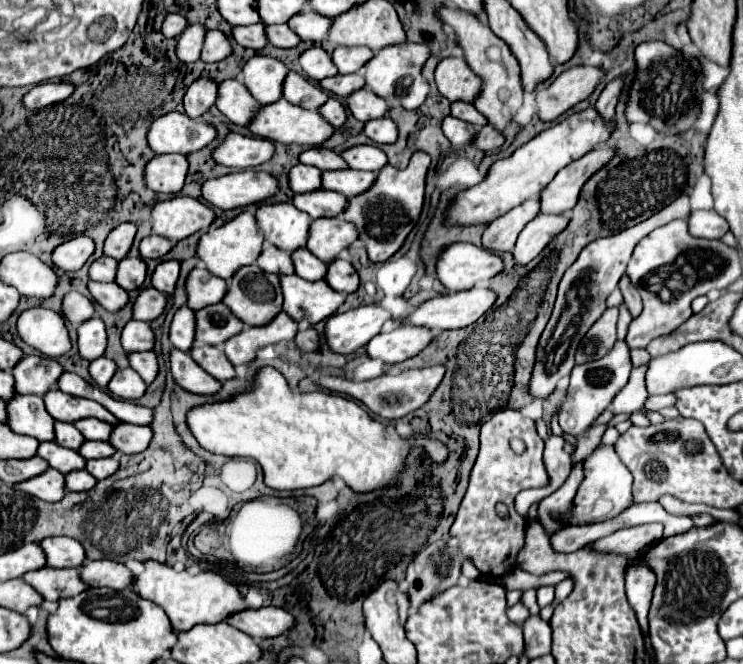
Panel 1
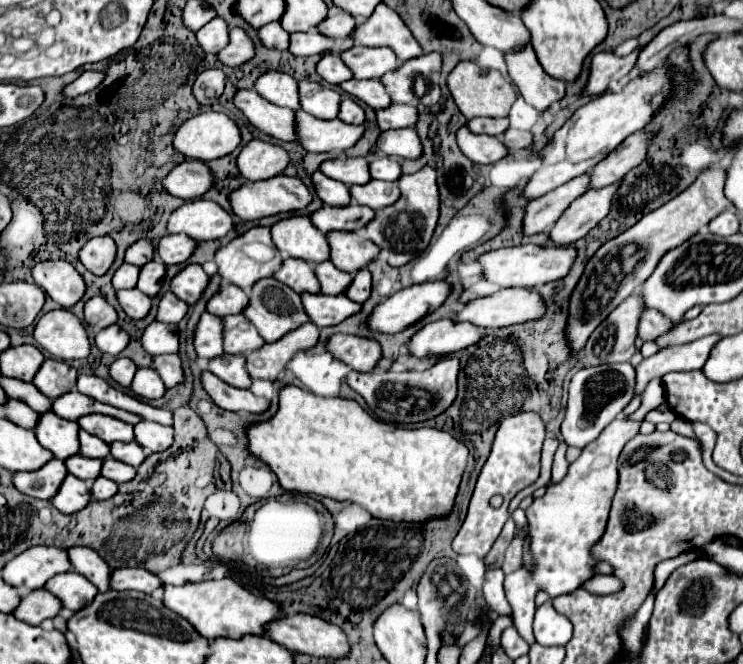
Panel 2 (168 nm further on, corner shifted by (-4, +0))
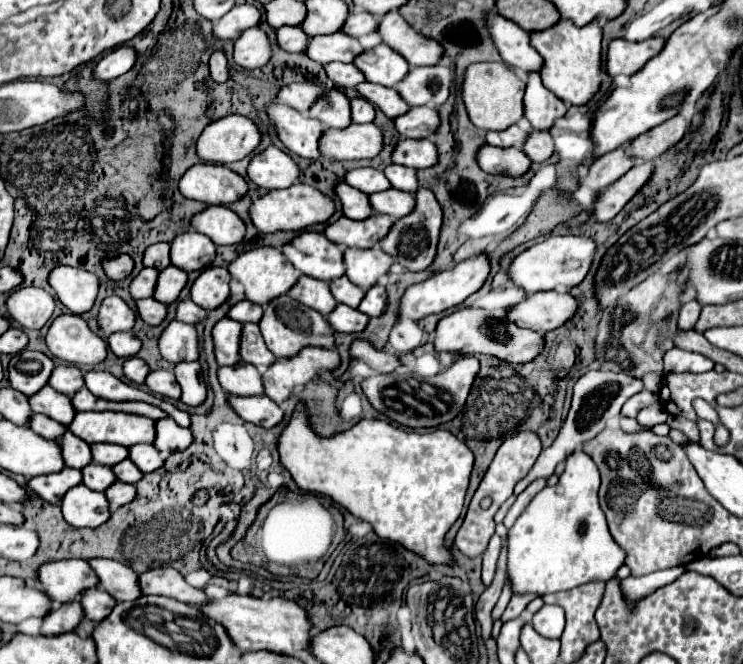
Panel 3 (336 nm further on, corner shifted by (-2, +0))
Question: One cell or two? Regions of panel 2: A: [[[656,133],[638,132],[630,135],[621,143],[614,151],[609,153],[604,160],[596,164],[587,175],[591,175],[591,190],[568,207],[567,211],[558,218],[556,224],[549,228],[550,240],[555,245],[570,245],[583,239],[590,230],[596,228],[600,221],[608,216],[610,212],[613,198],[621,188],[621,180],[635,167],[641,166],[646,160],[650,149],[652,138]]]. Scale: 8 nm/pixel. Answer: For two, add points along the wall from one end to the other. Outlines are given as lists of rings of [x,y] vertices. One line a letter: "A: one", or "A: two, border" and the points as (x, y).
A: two, border (620, 182), (611, 182), (591, 190)

